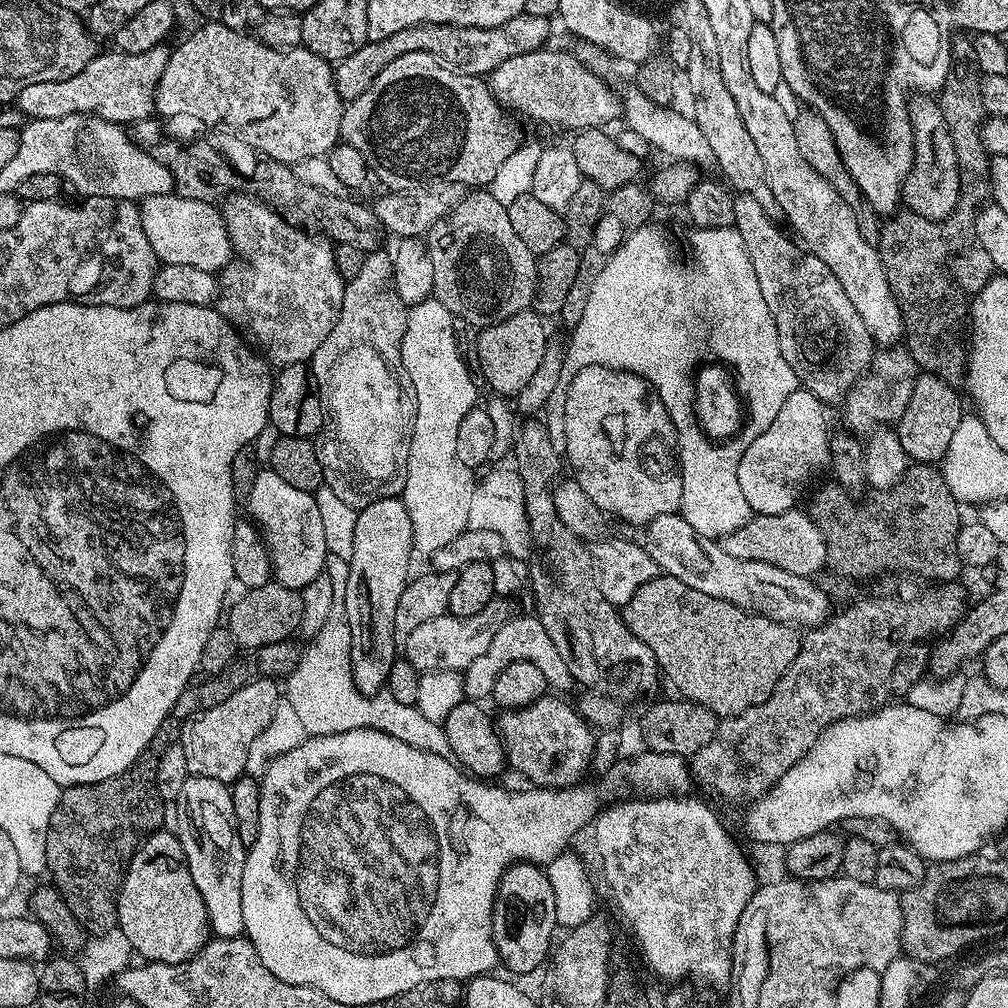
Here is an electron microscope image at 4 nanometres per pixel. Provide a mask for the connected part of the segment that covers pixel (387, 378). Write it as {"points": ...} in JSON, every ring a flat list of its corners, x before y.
{"points":[[384,250,367,253,362,270,345,283,344,301,340,303,336,323,310,361,316,391,320,394,320,407,326,417,326,427,322,432,324,441,318,444,324,484,334,490,342,502,357,510,387,496,400,496,408,477,408,451,412,441,412,423,416,420,416,401,402,398,399,386,402,372,397,353,384,352,384,344,380,341,399,342,404,337,407,321,408,308,402,298,398,298,396,283,392,281,391,255]]}

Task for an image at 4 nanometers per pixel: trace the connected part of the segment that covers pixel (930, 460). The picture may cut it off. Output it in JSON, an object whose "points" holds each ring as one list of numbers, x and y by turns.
{"points":[[917,375,914,394,902,418,894,425,898,442,902,442,902,450,909,461,931,465,943,461,950,438,954,438,954,430,958,430,958,422,966,414,965,409,960,409,960,396,956,391,953,385,947,384,942,378]]}

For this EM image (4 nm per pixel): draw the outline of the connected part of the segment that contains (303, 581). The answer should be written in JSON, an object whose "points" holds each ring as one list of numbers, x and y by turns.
{"points":[[264,466,259,469,254,479,246,508,249,512,247,515,254,521,260,536,264,539,264,545,268,548,275,583,299,590,314,582,314,578,318,578,318,574,324,571,324,559,328,557,326,537,322,531,322,517,318,515,315,495,306,490,298,490,298,486,290,486,290,482,281,478,271,466]]}

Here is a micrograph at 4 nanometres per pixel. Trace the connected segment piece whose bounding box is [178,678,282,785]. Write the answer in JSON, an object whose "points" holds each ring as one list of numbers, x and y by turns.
{"points":[[257,678,244,684,226,702,210,706,210,710,197,712,178,728,178,743,186,754,189,773,202,778,214,778,231,785,233,780,245,775,247,758,253,753,254,740,264,731,275,714,275,706,282,700,282,692,276,689,272,678]]}

